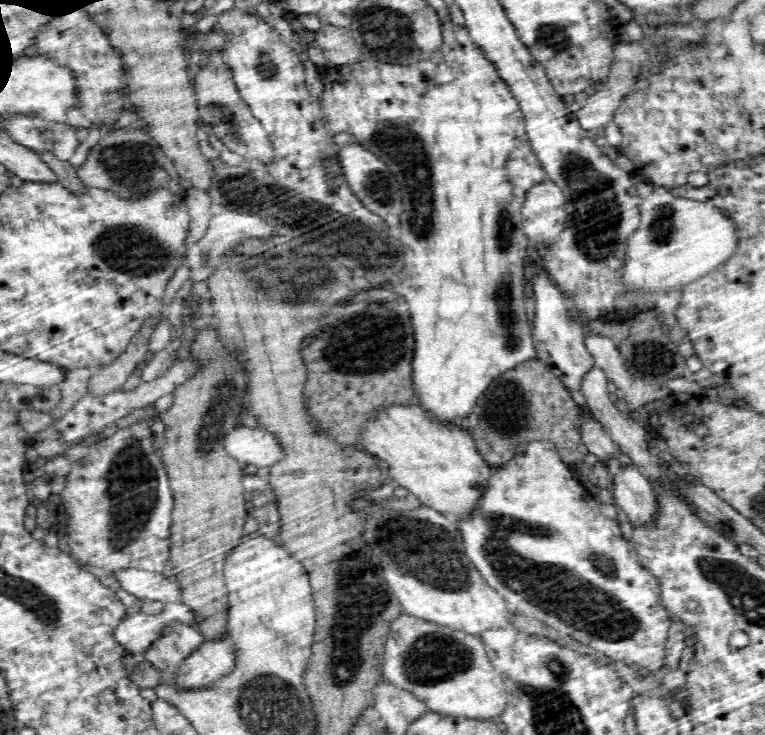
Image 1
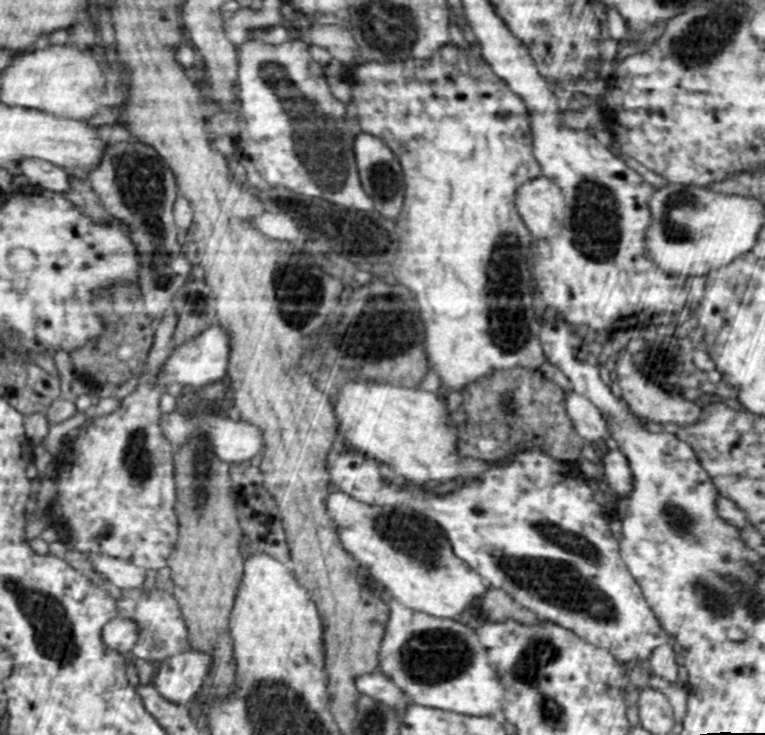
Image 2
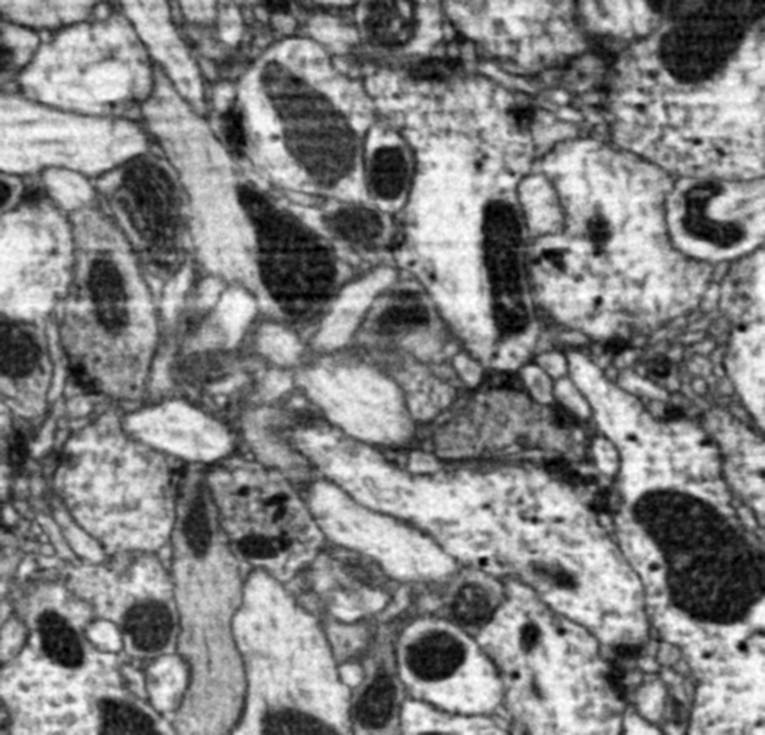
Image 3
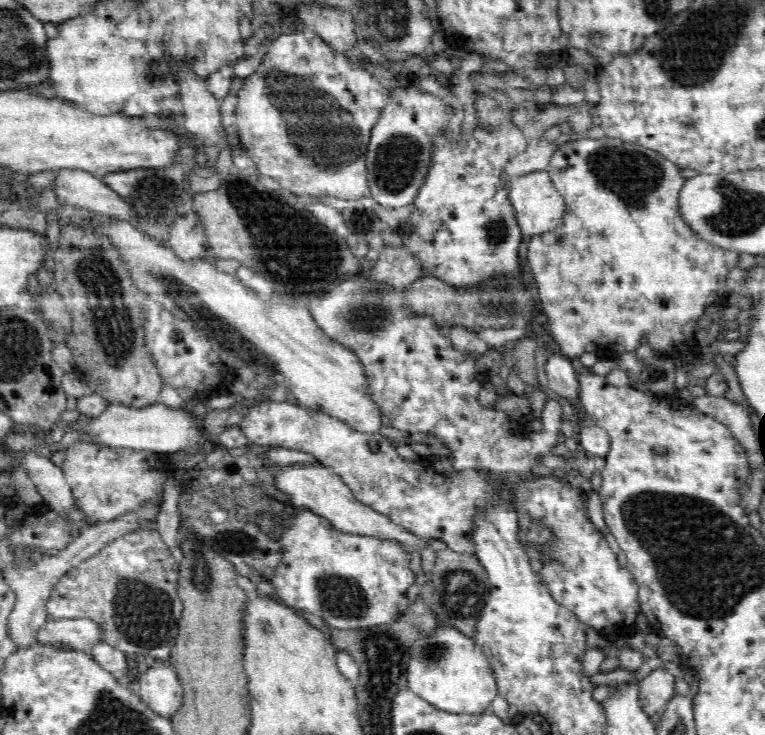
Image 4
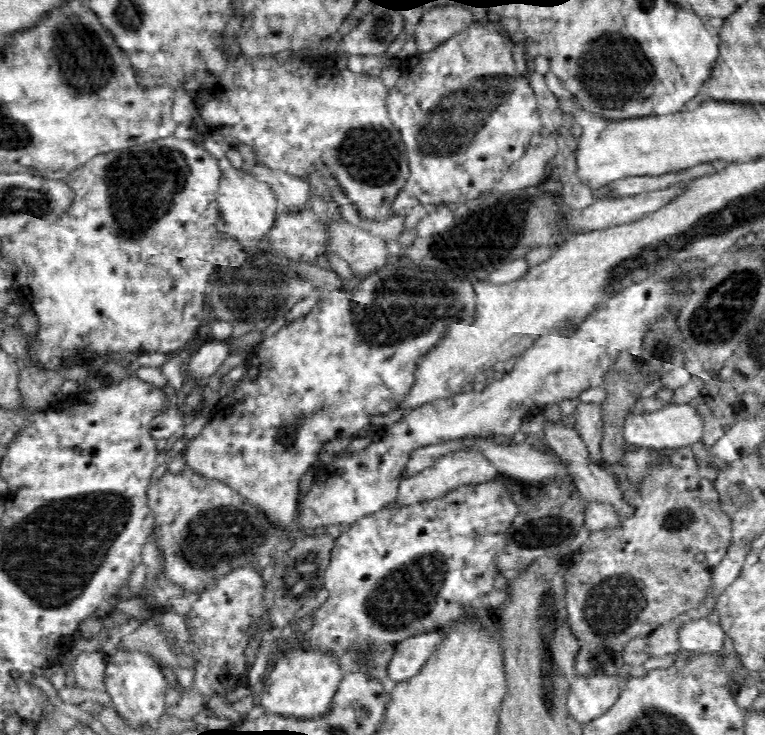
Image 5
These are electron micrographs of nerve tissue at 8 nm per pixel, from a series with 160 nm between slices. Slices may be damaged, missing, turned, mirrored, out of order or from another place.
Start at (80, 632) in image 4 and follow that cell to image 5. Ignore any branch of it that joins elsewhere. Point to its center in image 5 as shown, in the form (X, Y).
(703, 635)

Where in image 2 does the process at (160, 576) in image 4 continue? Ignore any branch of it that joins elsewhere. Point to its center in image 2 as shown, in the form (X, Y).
(163, 633)

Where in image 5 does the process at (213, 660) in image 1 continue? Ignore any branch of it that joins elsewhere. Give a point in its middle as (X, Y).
(591, 694)

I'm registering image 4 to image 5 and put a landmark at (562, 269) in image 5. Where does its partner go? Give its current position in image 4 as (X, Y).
(213, 266)

